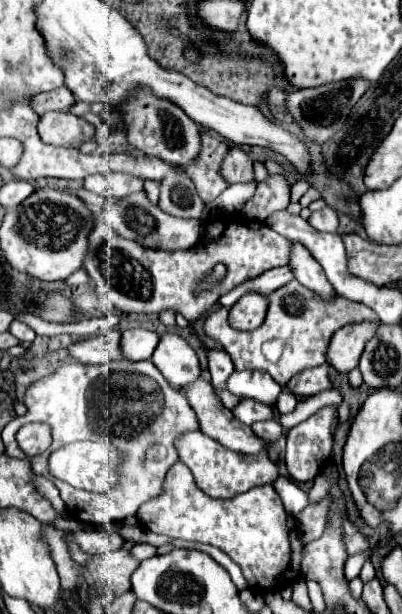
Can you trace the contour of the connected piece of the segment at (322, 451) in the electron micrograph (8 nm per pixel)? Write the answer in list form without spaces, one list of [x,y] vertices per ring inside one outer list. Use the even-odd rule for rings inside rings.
[[[323,407],[317,413],[313,413],[313,417],[305,419],[303,423],[299,423],[297,427],[293,427],[287,435],[287,469],[291,473],[293,479],[297,481],[313,481],[325,467],[325,463],[329,461],[329,453],[333,449],[333,437],[331,437],[331,429],[335,423],[335,407]]]

